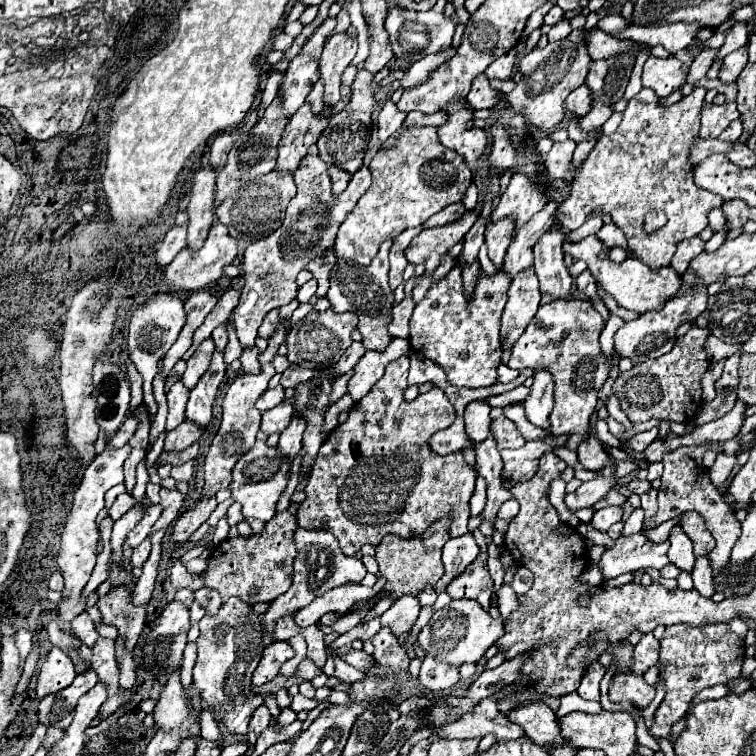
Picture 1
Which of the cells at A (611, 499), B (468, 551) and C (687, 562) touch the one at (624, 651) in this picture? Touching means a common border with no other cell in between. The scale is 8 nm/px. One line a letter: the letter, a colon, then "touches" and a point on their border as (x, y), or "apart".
A: apart
B: apart
C: apart

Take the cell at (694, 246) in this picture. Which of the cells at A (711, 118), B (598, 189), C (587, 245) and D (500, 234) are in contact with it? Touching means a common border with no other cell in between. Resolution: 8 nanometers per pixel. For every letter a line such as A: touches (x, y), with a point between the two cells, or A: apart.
A: apart
B: touches (678, 244)
C: touches (675, 269)
D: apart

